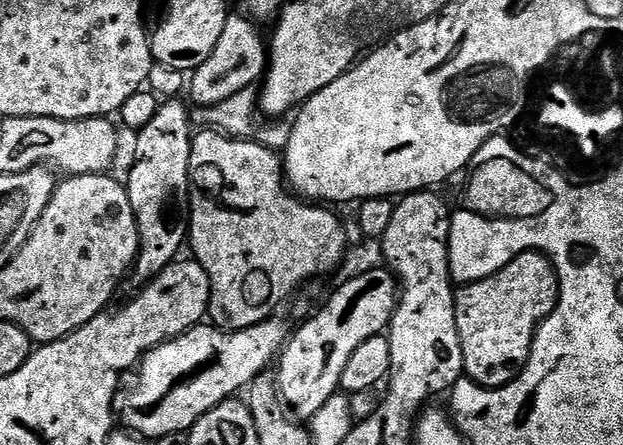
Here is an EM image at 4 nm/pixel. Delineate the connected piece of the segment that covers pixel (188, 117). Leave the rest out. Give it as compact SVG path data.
M179 99L160 102L153 121L145 125L134 136L135 160L131 163L131 172L125 178L129 205L135 210L135 220L139 230L139 253L135 256L133 276L136 288L142 289L159 275L169 264L180 258L179 250L184 250L189 239L189 187L187 170L191 156L191 140L193 138L192 112L188 104Z

